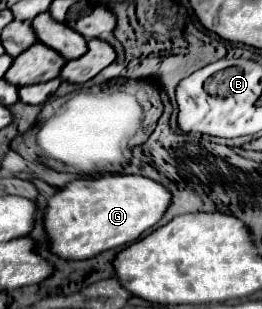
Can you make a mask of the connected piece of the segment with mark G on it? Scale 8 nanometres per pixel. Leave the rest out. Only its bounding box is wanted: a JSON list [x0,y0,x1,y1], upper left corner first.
[44,175,170,261]

